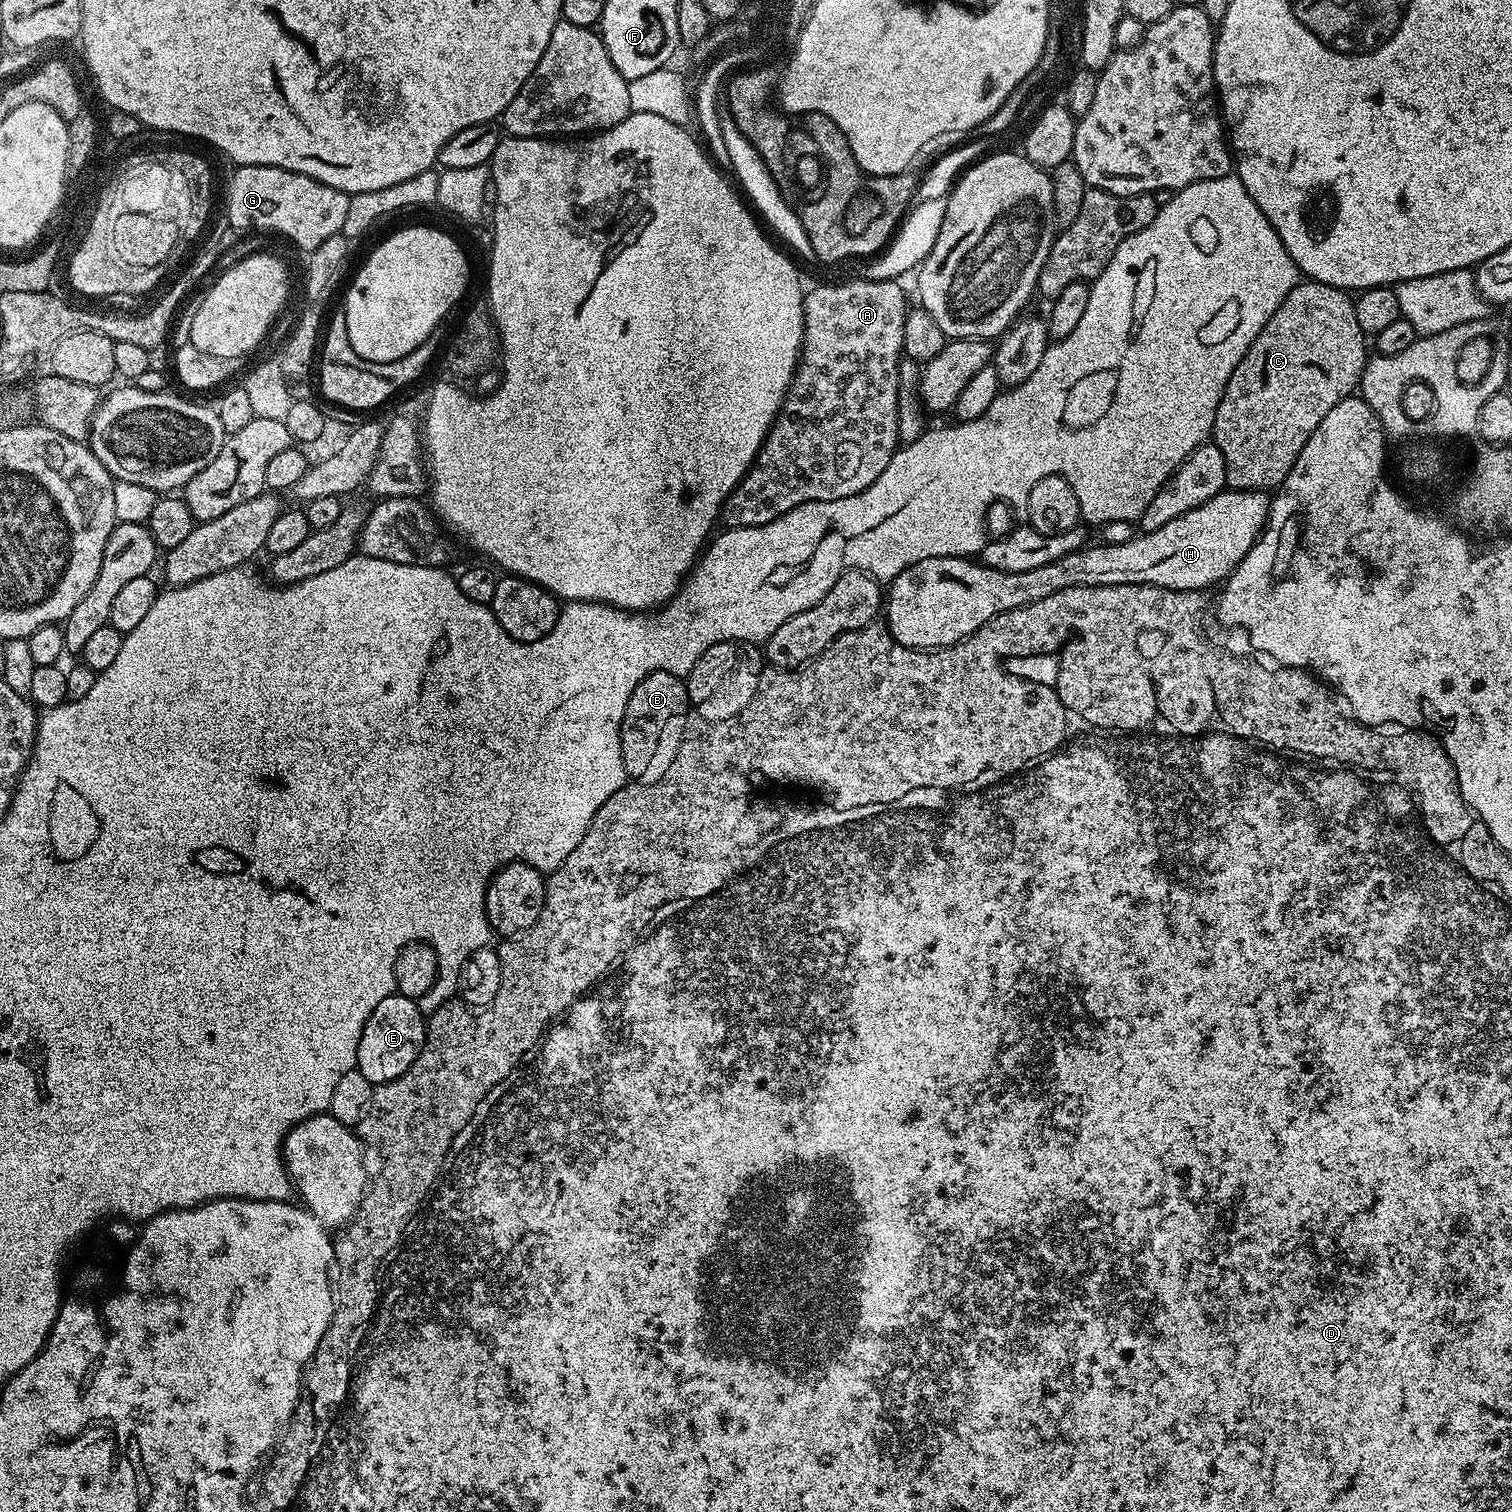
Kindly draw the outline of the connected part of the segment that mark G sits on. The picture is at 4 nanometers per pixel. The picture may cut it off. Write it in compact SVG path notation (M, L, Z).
M241 164L235 171L228 180L226 219L236 230L261 228L264 232L276 232L272 234L279 234L285 241L313 245L325 242L343 229L349 193L274 166Z

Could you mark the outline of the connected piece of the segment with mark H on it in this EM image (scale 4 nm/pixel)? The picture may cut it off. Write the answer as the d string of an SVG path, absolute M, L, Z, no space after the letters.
M1223 490L1196 509L1187 510L1178 518L1171 519L1161 529L1153 532L1141 531L1138 536L1133 535L1119 542L1103 542L1104 544L1096 544L1093 548L1085 546L1046 566L1038 566L1038 570L1025 572L994 570L982 562L962 556L926 558L926 562L914 562L914 566L902 570L902 574L898 574L887 585L886 599L882 607L883 615L888 615L886 627L888 633L902 646L935 650L949 648L967 636L972 636L979 627L1003 612L1042 602L1042 598L1050 598L1050 594L1067 588L1093 588L1099 584L1154 584L1157 588L1169 588L1175 592L1200 592L1211 584L1219 585L1227 580L1242 562L1242 558L1246 558L1246 554L1264 531L1271 505L1268 492Z

